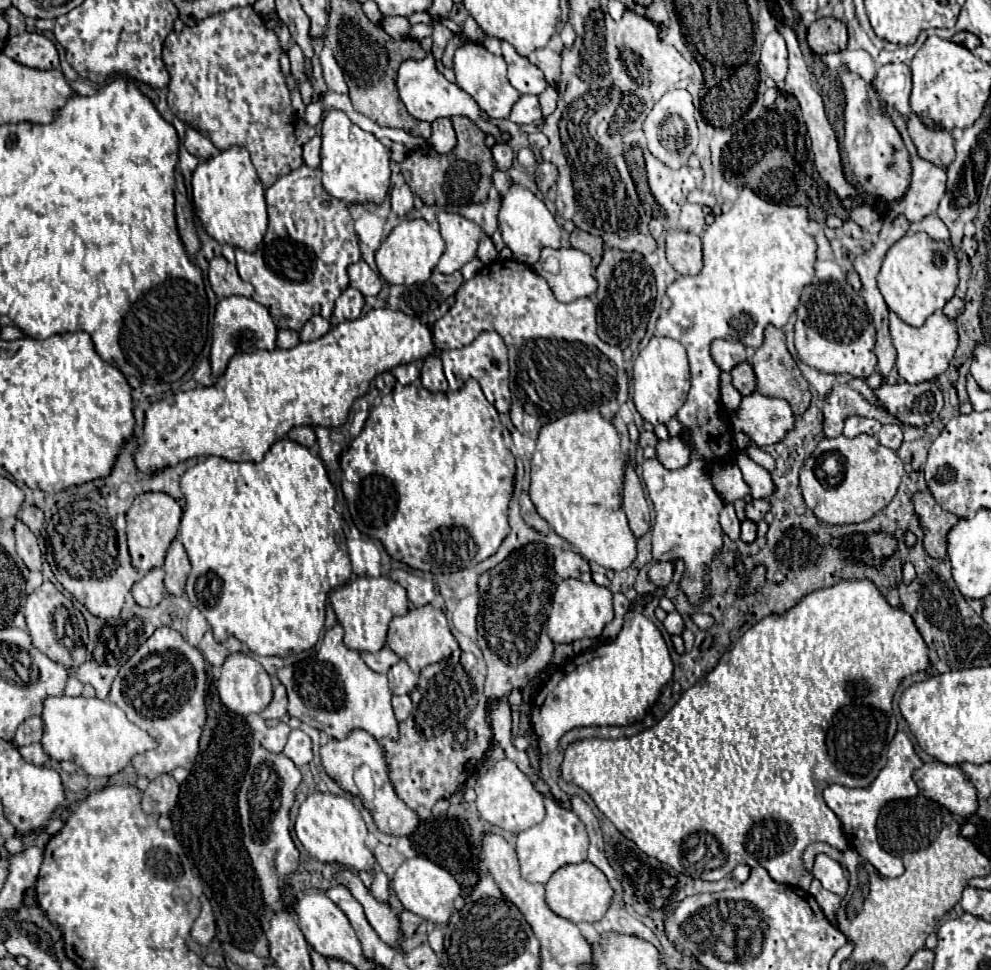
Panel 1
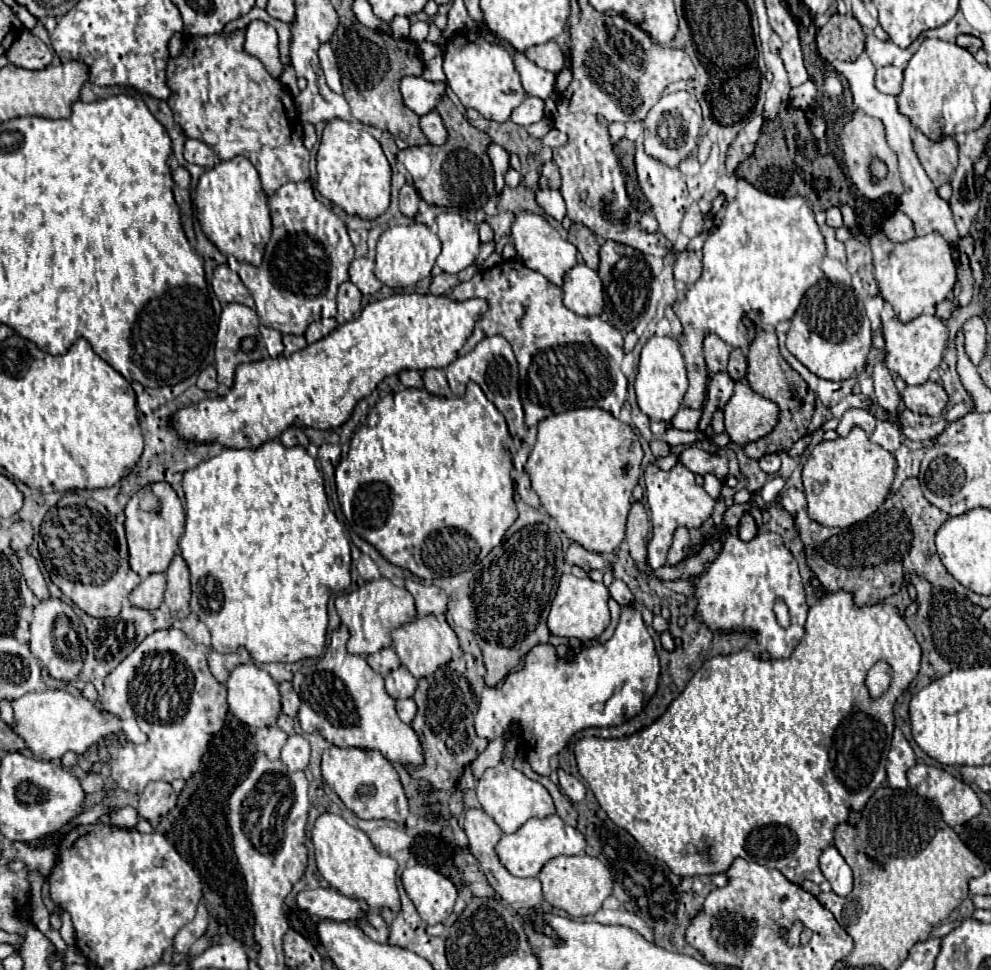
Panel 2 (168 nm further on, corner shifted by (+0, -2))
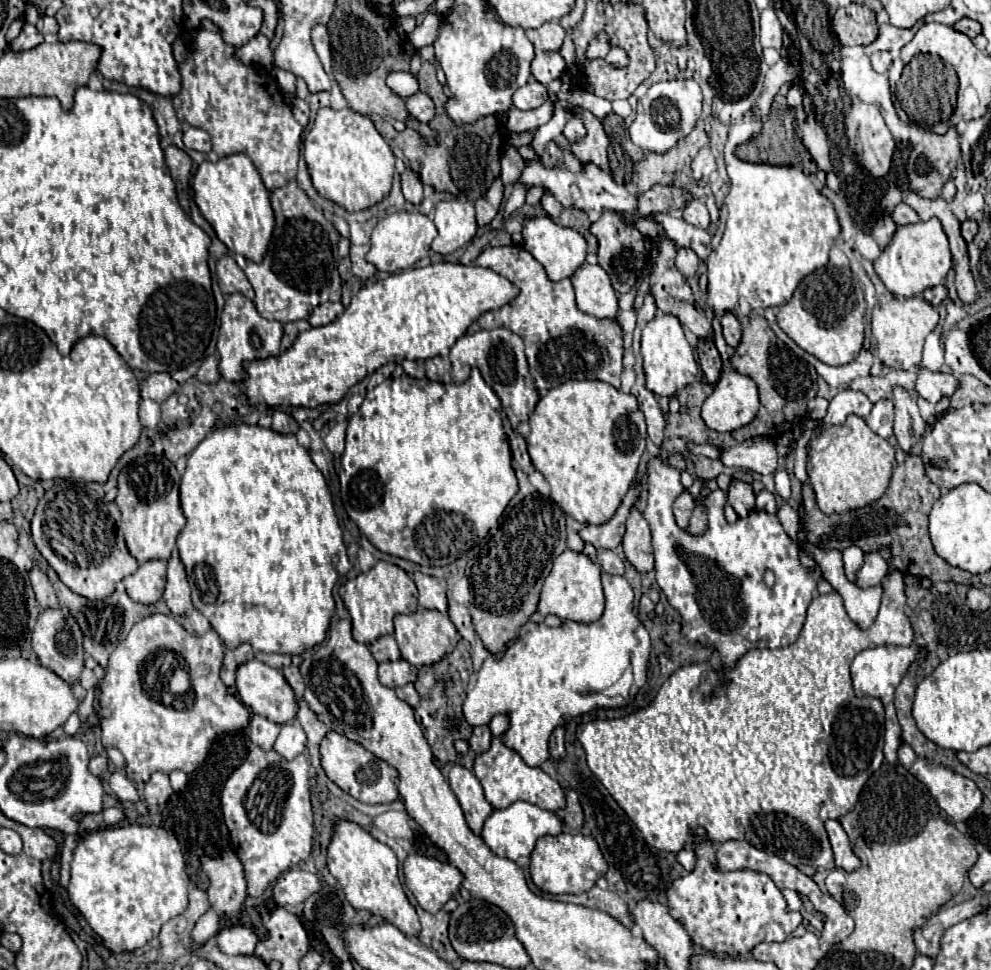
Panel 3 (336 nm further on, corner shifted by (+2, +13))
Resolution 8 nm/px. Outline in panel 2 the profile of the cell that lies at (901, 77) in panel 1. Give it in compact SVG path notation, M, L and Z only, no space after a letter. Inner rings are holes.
M881 67L881 69L877 69L875 87L881 93L897 97L901 93L901 85L903 85L903 69L899 69L899 67Z

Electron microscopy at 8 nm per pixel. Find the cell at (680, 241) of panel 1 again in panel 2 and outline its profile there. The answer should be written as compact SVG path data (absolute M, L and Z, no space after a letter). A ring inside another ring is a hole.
M681 251L675 255L673 275L677 281L683 281L687 287L691 287L701 277L701 271L703 263L695 251Z

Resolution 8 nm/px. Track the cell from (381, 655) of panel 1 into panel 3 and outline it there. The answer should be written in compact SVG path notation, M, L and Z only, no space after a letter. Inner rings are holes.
M383 636L381 640L373 642L369 648L371 648L371 654L377 662L395 662L401 658L401 652L399 652L393 636Z

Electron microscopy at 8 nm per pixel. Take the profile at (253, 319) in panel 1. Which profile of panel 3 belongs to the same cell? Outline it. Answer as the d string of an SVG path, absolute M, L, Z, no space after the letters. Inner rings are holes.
M231 294L227 298L227 302L225 302L225 308L223 308L219 342L217 342L221 376L225 380L231 380L231 382L243 382L247 378L247 374L243 370L243 362L277 356L279 354L281 336L283 336L281 322L267 320L267 318L259 316L255 304L249 298L241 296L241 294Z

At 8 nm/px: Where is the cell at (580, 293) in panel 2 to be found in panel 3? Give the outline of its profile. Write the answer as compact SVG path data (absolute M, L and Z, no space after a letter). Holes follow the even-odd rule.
M583 264L575 272L571 282L573 282L577 306L581 312L595 318L607 318L607 320L617 318L617 310L619 310L617 296L607 272L599 264L595 266Z

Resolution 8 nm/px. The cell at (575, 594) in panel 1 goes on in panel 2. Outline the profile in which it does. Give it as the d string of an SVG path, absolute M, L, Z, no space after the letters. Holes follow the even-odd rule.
M565 573L561 577L559 589L555 599L551 601L551 611L547 617L547 627L551 631L551 635L557 637L577 637L579 641L589 641L589 639L597 639L611 623L611 615L609 615L609 591L603 583L595 583L593 579L585 577L585 579L577 579L571 573Z

